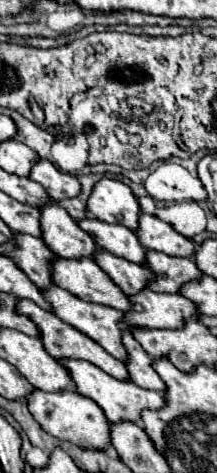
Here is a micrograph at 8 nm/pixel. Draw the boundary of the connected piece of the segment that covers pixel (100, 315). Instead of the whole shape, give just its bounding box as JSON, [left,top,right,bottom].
[43,285,141,361]

